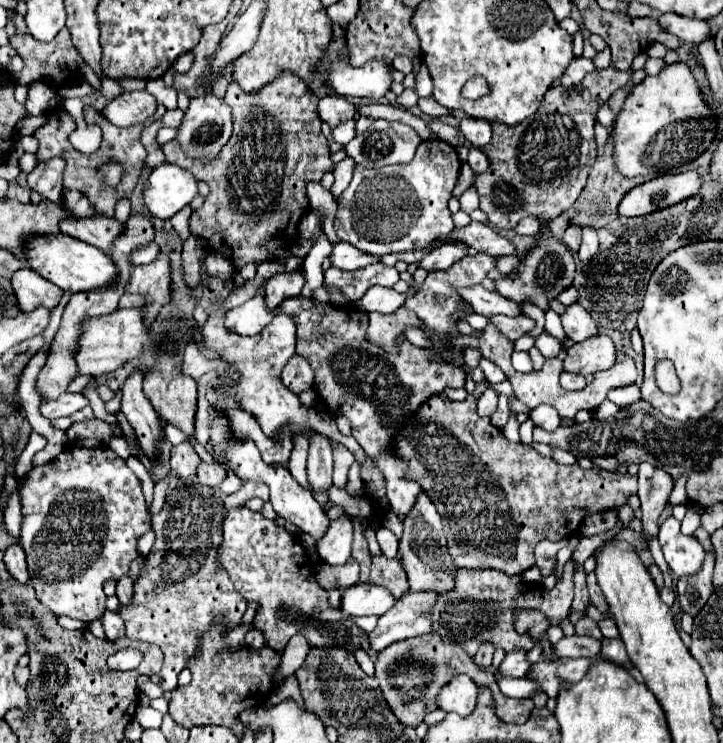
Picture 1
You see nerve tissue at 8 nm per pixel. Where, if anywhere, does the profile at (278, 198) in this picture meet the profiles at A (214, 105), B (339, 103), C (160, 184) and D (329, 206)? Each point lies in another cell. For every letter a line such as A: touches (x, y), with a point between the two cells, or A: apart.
A: touches (222, 147)
B: touches (318, 111)
C: touches (185, 169)
D: touches (307, 194)

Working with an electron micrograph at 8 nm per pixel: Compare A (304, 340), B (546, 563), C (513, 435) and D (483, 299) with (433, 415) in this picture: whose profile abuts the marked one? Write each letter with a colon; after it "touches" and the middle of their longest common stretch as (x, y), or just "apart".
A: touches (395, 436)
B: touches (544, 539)
C: touches (508, 439)
D: apart

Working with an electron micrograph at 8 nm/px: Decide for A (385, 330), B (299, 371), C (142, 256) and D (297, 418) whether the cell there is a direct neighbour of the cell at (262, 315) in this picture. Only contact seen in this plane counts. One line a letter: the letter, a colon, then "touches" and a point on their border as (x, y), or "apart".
A: apart
B: apart
C: apart
D: touches (244, 335)

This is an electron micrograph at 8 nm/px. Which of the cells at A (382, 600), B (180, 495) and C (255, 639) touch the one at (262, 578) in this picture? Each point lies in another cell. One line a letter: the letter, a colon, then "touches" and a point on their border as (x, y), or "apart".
A: touches (344, 613)
B: touches (223, 565)
C: touches (263, 633)

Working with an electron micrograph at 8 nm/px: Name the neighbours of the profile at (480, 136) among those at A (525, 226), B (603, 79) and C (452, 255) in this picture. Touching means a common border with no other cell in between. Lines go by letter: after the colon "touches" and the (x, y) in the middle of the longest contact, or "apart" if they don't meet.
A: apart
B: touches (491, 136)
C: apart

